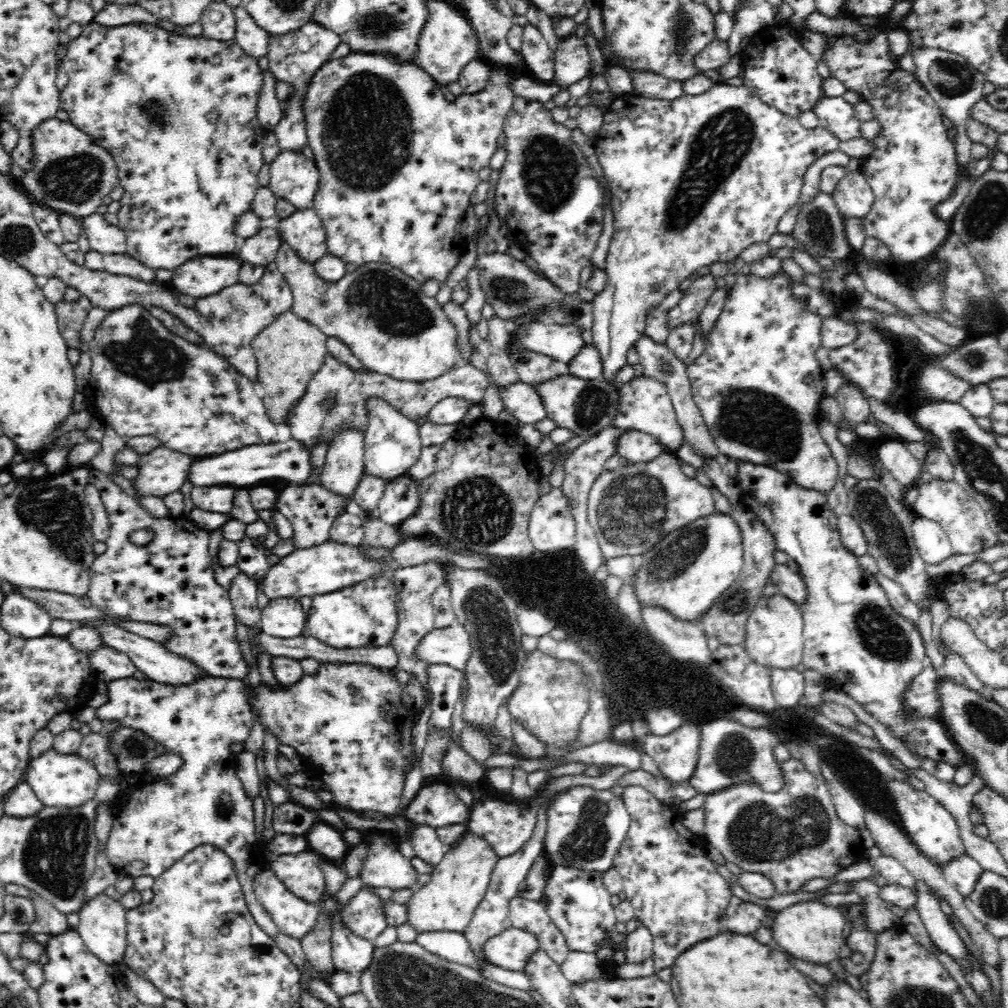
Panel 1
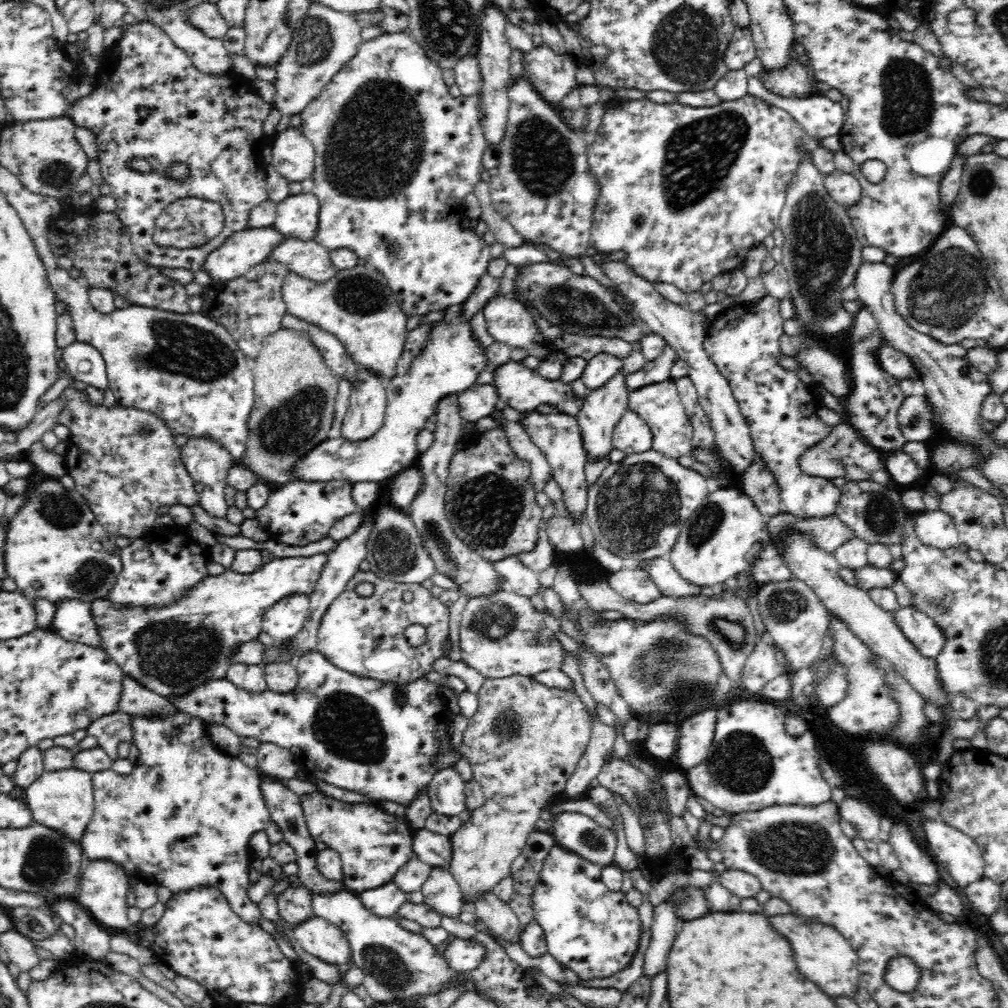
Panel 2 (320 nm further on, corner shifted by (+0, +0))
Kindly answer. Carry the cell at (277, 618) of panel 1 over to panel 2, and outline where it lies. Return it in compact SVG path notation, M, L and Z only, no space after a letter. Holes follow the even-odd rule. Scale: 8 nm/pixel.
M294 592L278 600L263 615L261 630L275 640L292 640L307 622L309 614L309 595Z

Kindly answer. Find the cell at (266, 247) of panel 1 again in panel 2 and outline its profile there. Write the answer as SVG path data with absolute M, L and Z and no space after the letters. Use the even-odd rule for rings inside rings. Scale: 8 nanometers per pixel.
M287 237L272 251L269 258L281 262L290 271L317 283L330 280L340 271L332 264L330 250L314 239L303 241Z

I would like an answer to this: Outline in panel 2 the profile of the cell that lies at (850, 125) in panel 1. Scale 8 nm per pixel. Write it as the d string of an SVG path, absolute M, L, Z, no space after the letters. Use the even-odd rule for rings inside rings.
M749 77L747 89L750 95L790 113L816 144L821 144L819 140L840 133L844 110L839 102L832 101L825 94L813 93L802 98L783 97L770 92L761 80L755 77Z

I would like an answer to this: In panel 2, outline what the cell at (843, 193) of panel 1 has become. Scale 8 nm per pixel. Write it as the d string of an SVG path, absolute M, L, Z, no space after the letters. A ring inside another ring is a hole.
M838 169L824 174L824 186L838 204L848 206L856 204L862 196L862 187L852 174Z

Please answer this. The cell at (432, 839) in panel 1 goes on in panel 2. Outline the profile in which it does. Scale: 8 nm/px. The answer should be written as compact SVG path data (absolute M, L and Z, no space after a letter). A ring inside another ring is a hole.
M434 867L430 878L422 886L423 902L442 916L459 919L460 914L470 909L465 903L460 885L444 867Z

